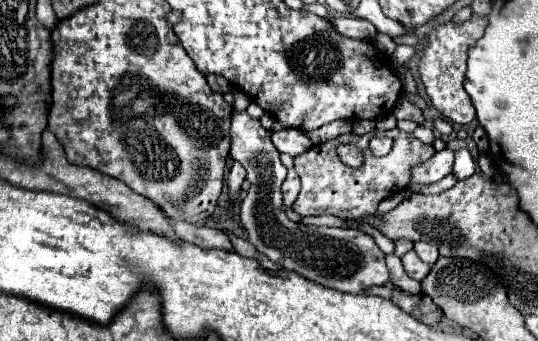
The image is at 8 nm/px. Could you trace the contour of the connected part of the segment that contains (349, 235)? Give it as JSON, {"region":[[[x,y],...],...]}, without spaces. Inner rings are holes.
{"region":[[[232,110],[230,156],[246,168],[246,178],[252,182],[248,196],[240,204],[240,218],[248,232],[248,240],[260,254],[268,256],[276,264],[282,264],[286,270],[294,270],[316,284],[340,292],[362,294],[370,286],[382,286],[388,282],[384,252],[362,230],[304,226],[288,220],[288,216],[280,210],[280,186],[286,178],[286,168],[282,166],[280,154],[270,140],[270,132],[246,112]]]}

